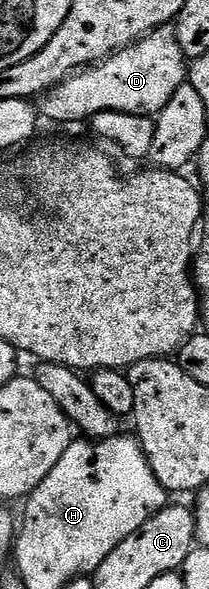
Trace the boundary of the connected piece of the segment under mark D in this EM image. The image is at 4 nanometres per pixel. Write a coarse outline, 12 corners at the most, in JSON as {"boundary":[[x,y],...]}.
{"boundary":[[172,24],[36,98],[49,121],[153,117],[187,81]]}

